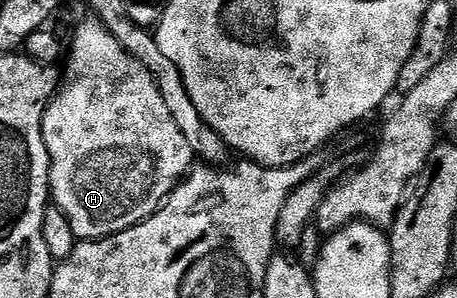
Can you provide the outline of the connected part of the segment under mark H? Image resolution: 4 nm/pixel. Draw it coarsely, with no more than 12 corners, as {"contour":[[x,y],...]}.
{"contour":[[76,26],[43,115],[80,241],[149,219],[192,167],[151,71]]}

